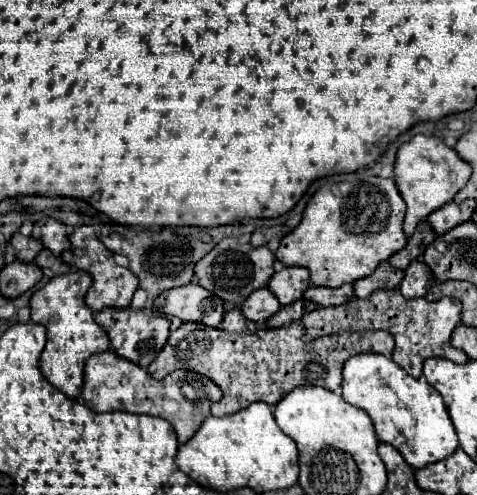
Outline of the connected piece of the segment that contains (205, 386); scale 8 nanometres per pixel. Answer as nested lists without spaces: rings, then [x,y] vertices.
[[[114,351],[96,353],[86,361],[86,375],[84,375],[84,389],[82,389],[84,403],[94,413],[108,413],[108,411],[126,411],[134,415],[154,415],[166,419],[178,435],[180,443],[186,443],[202,425],[202,421],[210,415],[210,403],[222,399],[222,391],[216,383],[206,379],[194,371],[172,371],[162,381],[150,377],[142,367],[130,363],[128,359],[116,357]]]

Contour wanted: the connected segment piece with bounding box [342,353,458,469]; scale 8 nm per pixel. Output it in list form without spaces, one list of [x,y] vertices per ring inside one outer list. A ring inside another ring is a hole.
[[[360,353],[350,357],[342,371],[342,399],[364,409],[376,427],[378,439],[396,447],[414,469],[442,461],[458,449],[458,435],[440,393],[424,379],[410,377],[386,355]]]

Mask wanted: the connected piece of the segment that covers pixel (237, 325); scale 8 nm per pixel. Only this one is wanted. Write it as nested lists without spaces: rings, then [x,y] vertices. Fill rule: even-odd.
[[[238,307],[230,313],[224,315],[224,321],[222,321],[222,329],[224,331],[230,331],[230,333],[242,333],[242,331],[248,331],[248,319],[244,319],[244,315],[238,311]]]

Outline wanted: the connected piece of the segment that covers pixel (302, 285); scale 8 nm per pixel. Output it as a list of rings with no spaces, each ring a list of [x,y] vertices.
[[[284,267],[280,273],[274,273],[268,283],[268,289],[276,295],[280,305],[290,305],[292,301],[300,299],[308,287],[310,281],[304,267]]]

